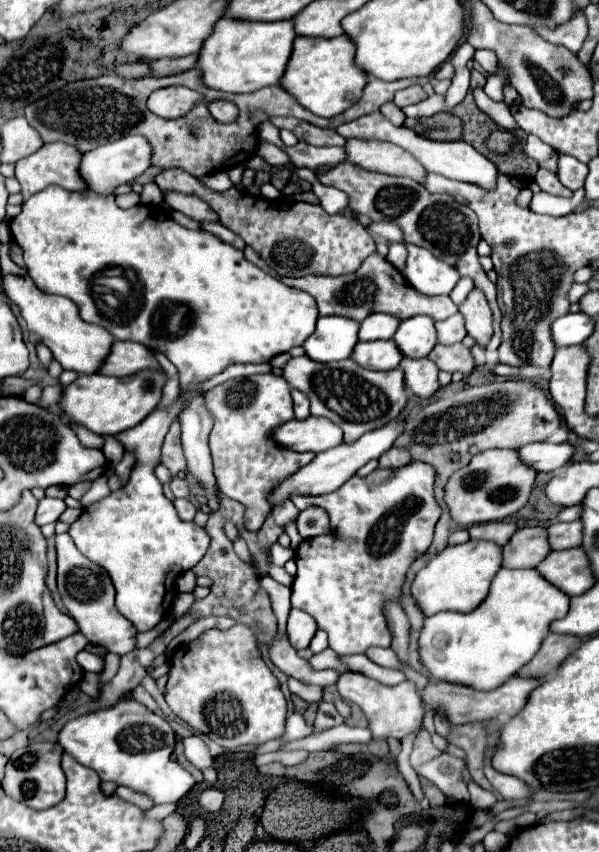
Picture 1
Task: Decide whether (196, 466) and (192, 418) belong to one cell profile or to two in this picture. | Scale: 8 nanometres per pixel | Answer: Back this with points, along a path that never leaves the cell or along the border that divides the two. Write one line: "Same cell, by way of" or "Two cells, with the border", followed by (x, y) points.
Same cell, by way of (191, 442)

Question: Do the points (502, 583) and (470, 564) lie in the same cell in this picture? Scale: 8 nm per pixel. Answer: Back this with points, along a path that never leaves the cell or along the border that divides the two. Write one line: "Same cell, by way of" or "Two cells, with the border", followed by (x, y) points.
Two cells, with the border (426, 617), (448, 611), (463, 614), (472, 612), (481, 602), (486, 600), (491, 582), (502, 567)

